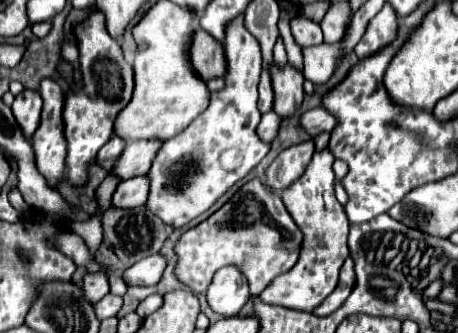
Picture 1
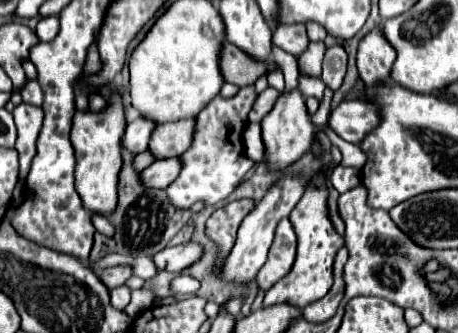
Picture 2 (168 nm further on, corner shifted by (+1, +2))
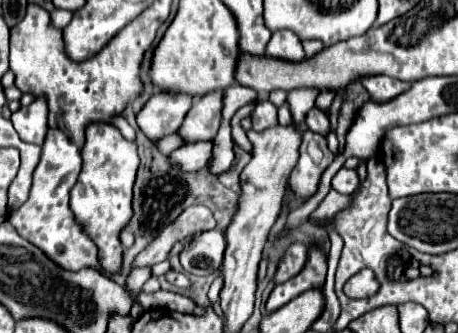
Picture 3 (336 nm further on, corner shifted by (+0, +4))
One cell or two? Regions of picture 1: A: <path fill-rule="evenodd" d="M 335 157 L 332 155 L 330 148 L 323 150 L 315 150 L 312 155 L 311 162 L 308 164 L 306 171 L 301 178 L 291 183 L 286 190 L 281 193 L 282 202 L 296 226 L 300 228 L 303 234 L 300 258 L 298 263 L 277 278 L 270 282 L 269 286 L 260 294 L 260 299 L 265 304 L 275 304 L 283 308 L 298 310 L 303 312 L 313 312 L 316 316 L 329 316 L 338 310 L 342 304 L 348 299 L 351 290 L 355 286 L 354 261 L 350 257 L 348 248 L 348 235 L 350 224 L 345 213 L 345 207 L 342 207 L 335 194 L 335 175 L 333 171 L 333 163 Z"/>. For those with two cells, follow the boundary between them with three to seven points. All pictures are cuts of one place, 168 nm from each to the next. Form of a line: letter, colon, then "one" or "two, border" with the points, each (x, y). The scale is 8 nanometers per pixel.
A: two, border (349, 257), (339, 269), (338, 281), (335, 287), (313, 311)

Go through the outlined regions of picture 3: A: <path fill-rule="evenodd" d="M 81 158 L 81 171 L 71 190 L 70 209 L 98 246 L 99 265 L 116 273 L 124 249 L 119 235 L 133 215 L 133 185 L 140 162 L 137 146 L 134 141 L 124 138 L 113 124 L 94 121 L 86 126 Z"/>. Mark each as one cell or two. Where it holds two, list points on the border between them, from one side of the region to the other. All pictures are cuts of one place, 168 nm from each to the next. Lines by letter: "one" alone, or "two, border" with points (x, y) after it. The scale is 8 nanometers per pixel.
A: one

